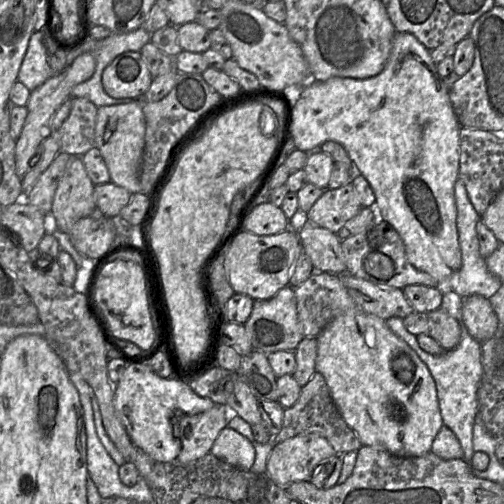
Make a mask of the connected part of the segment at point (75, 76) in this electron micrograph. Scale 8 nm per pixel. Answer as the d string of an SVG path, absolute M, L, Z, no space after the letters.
M91 53L79 55L63 71L47 79L42 85L30 92L27 102L27 117L23 125L21 134L16 139L15 144L15 165L18 176L23 177L25 173L39 159L39 146L45 138L45 132L48 130L50 120L60 105L71 97L72 89L88 80L94 73L96 60Z

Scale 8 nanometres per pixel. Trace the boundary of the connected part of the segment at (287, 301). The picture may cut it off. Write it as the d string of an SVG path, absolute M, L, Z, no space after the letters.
M288 285L270 299L254 300L252 312L244 323L244 327L254 350L260 350L264 354L276 351L295 351L304 335L298 318L294 288Z

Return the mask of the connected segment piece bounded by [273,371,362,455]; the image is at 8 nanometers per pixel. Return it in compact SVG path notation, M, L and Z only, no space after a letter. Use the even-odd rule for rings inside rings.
M317 371L302 387L296 403L284 409L282 427L279 433L273 437L273 444L283 442L302 433L314 433L324 437L335 450L335 455L357 451L362 446L356 433L347 425L337 410L325 378Z

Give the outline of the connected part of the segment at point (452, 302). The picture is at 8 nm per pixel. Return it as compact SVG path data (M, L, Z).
M454 291L443 293L443 299L439 308L446 311L457 320L461 335L458 345L445 350L440 355L433 355L420 348L415 335L408 332L403 324L403 319L391 317L386 320L389 329L405 341L428 367L437 390L437 399L443 424L446 425L457 437L463 450L463 460L470 466L474 455L472 444L472 432L474 418L477 413L477 390L479 388L483 367L481 362L481 343L474 339L468 332L462 320L462 297Z

